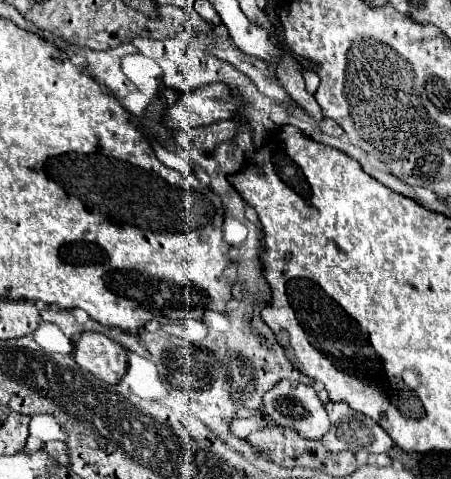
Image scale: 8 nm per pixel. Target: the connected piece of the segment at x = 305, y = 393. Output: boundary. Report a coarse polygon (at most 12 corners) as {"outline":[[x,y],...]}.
{"outline":[[282,380],[264,412],[302,438],[322,438],[330,420],[310,384]]}

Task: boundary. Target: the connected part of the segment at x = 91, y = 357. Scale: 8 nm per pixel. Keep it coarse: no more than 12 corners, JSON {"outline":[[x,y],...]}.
{"outline":[[96,332],[76,340],[78,366],[108,384],[128,368],[128,352]]}

